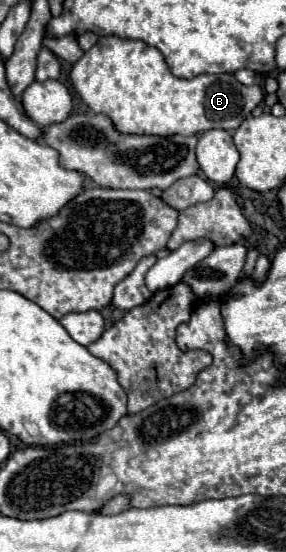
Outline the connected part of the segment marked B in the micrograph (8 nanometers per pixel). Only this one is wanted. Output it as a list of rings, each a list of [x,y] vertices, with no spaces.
[[[103,36],[97,44],[85,52],[71,70],[71,80],[81,100],[95,112],[113,120],[117,132],[145,134],[145,136],[173,136],[173,134],[201,134],[211,128],[235,130],[251,114],[251,110],[263,100],[263,88],[259,84],[243,86],[233,74],[199,74],[191,80],[175,78],[163,54],[157,48],[147,46],[141,40],[123,40],[119,36]]]

